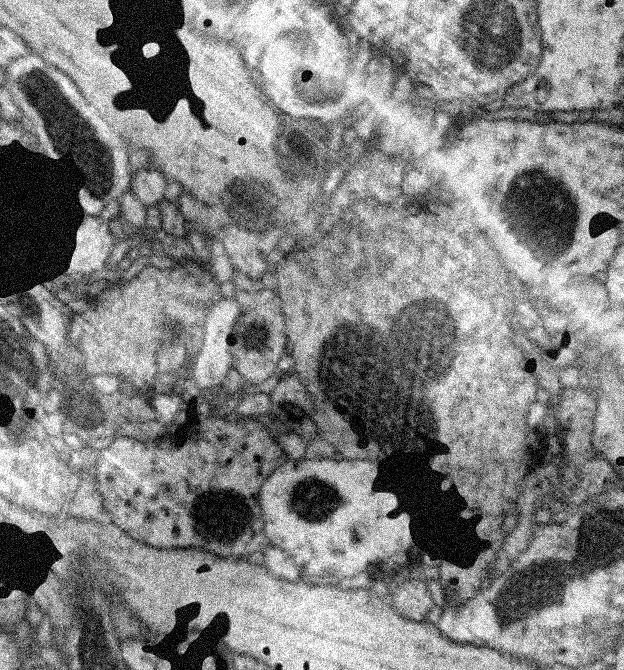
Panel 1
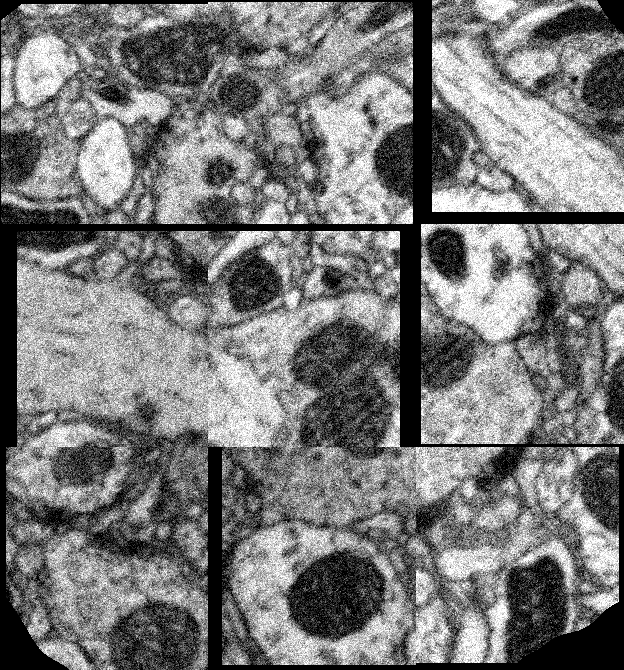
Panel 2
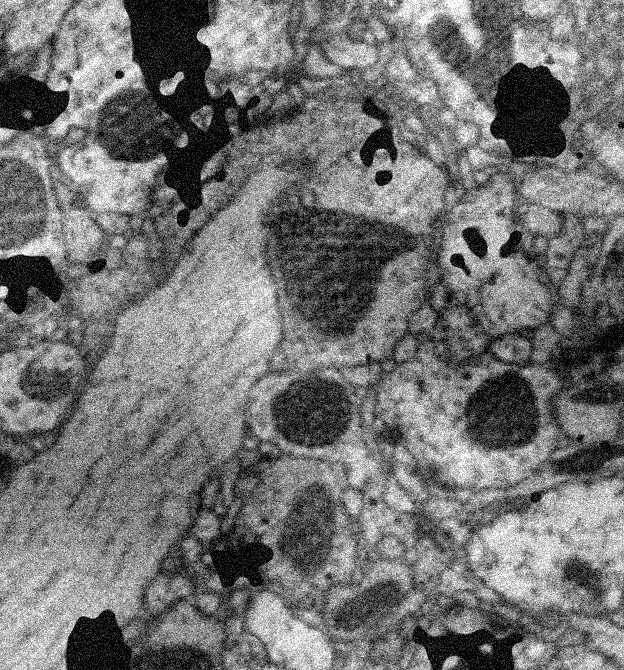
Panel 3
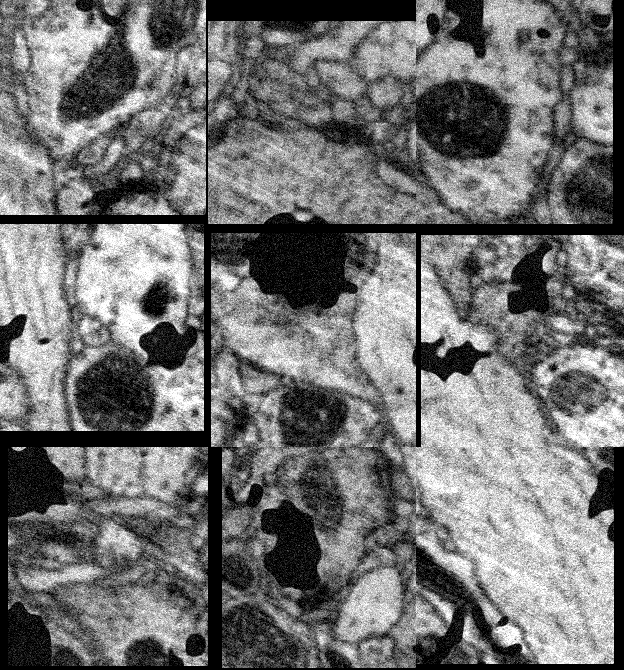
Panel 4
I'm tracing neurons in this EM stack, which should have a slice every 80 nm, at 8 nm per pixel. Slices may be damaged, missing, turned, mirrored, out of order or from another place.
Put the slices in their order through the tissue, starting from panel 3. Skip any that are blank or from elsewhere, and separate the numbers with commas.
3, 4, 2, 1

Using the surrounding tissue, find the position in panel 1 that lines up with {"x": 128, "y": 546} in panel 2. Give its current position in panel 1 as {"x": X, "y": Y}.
{"x": 393, "y": 60}

